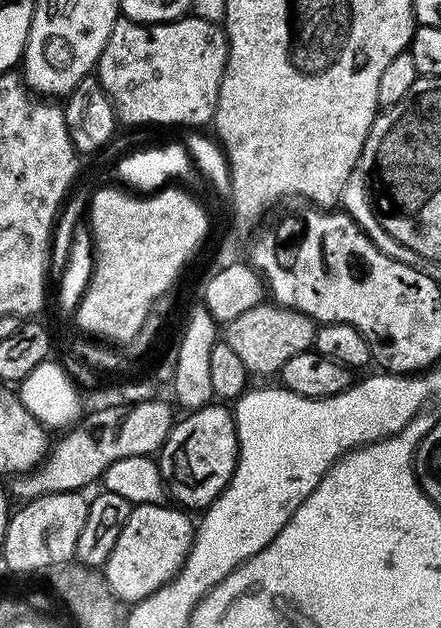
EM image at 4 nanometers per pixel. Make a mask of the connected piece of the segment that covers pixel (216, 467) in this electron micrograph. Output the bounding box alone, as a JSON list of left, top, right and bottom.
[158,403,240,511]

